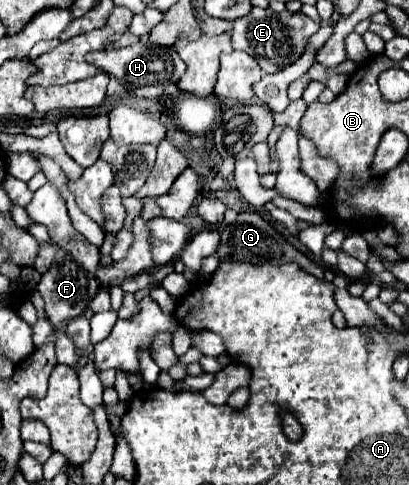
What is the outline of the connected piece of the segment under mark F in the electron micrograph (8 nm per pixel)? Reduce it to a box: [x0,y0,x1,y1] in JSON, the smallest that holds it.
[25,183,99,327]

